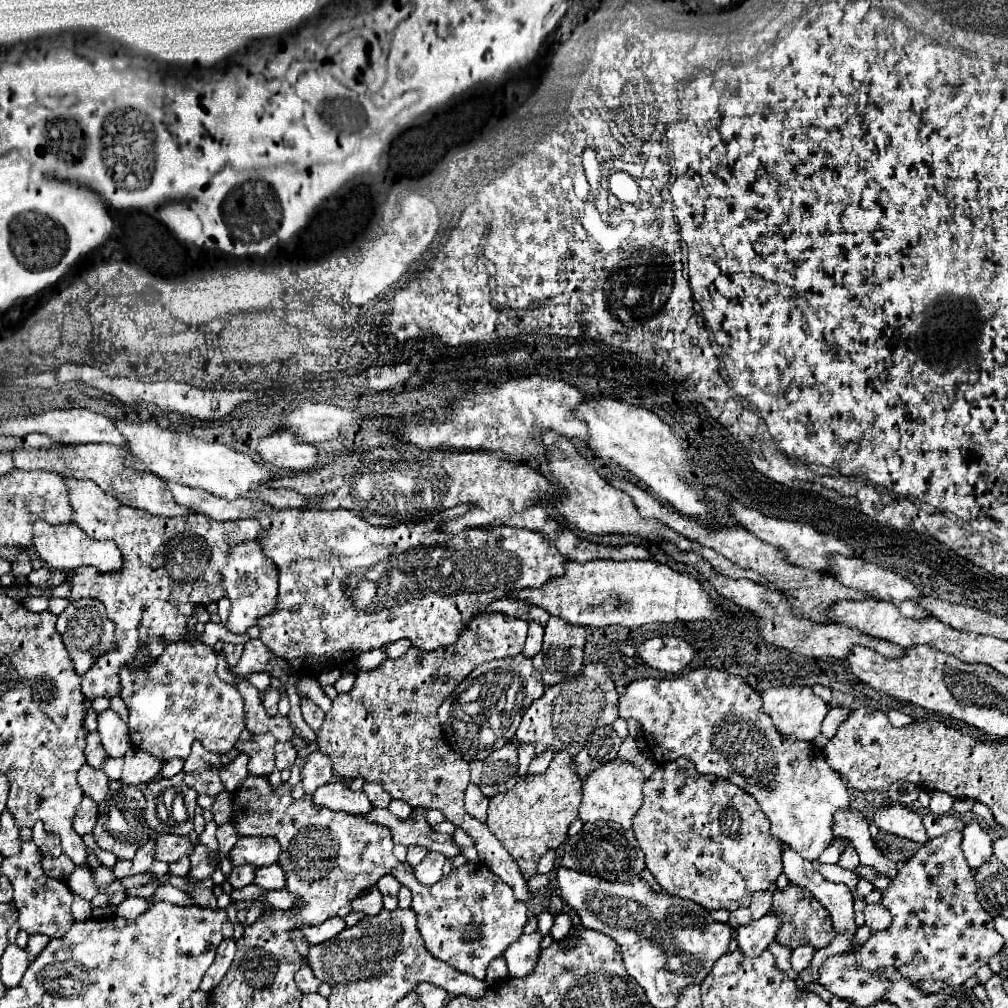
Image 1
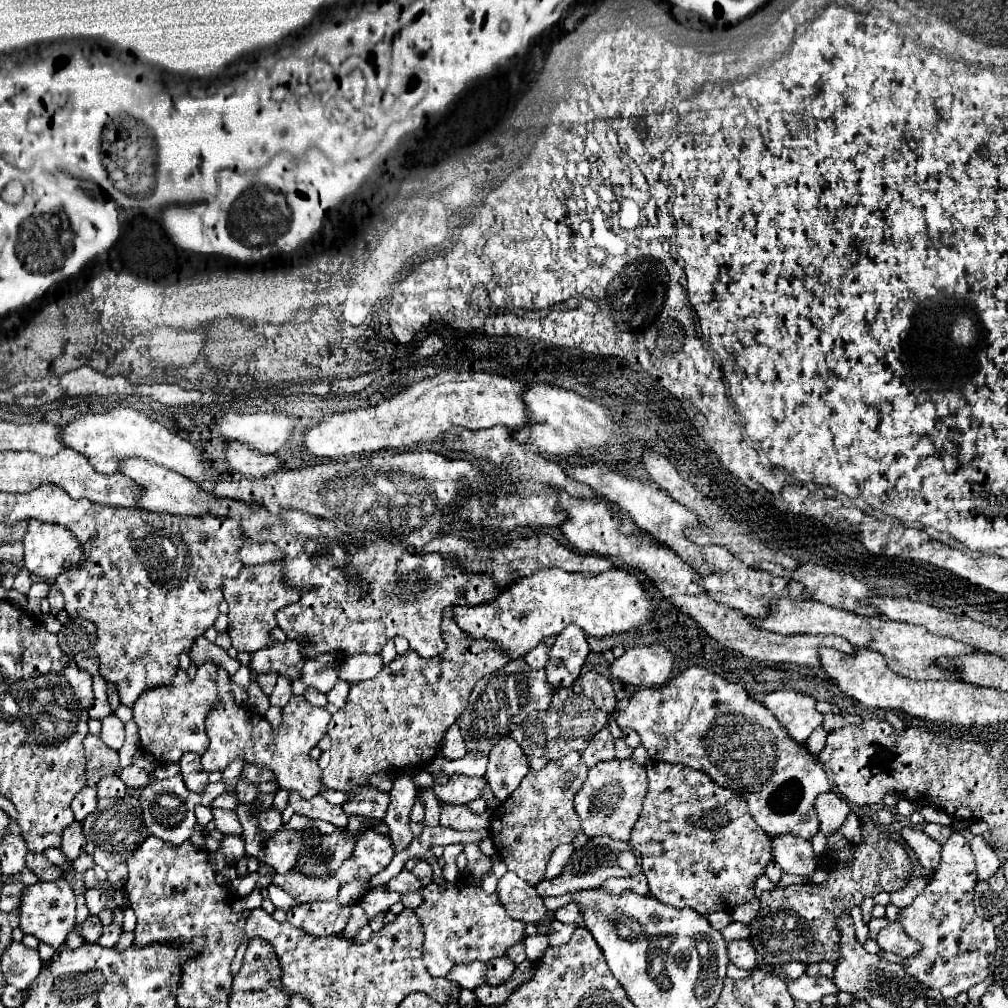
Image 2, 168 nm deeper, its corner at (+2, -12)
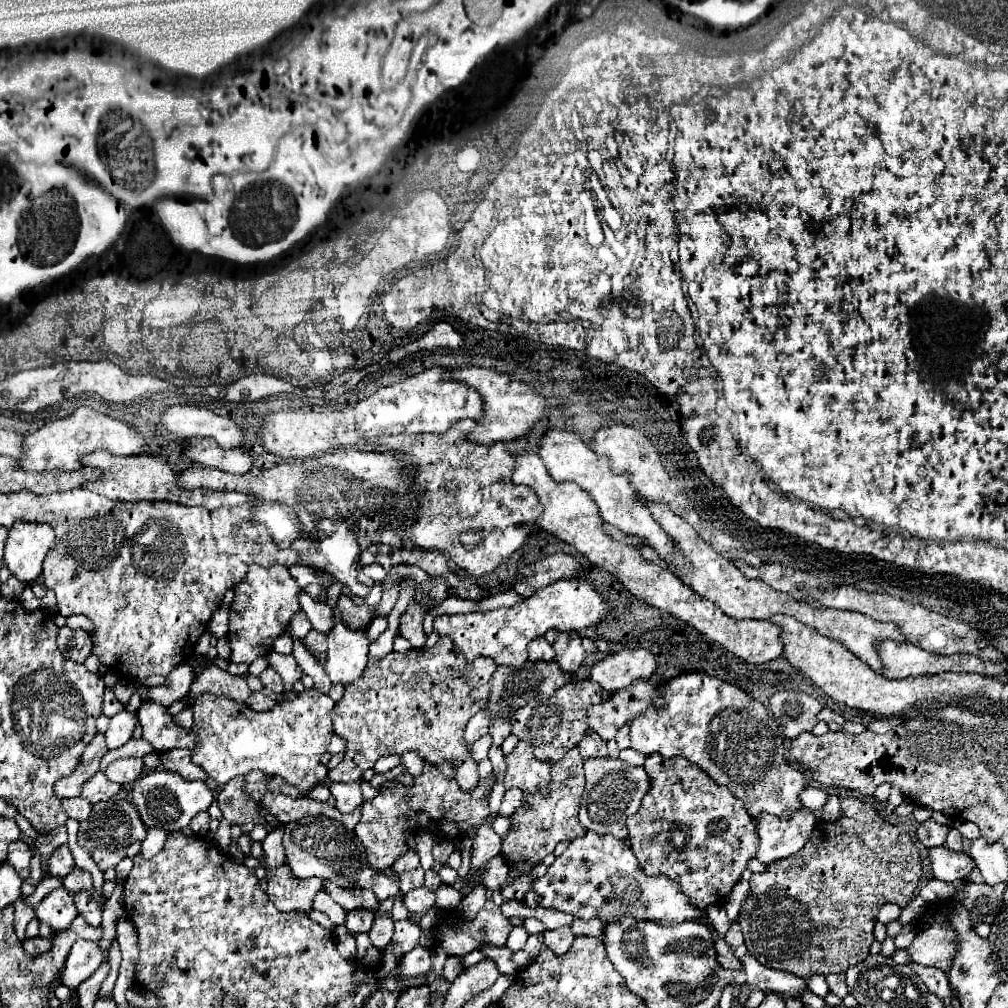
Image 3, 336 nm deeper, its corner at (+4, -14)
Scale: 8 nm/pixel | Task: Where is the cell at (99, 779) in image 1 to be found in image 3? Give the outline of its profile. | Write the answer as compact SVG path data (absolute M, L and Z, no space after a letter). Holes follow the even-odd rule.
M81 797L61 799L61 807L67 813L67 817L77 819L77 821L85 821L91 813L91 803L87 799L81 799Z

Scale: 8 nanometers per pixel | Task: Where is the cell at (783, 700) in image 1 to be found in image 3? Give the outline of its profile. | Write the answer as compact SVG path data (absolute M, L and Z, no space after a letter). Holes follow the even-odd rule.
M797 691L775 693L769 699L769 707L789 739L799 737L805 731L813 731L817 725L817 713L823 709L817 699Z

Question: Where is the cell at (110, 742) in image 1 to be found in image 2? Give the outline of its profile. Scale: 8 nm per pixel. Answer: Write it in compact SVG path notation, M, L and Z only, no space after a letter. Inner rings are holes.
M107 715L105 719L101 719L101 739L107 747L119 751L121 745L123 745L123 739L125 739L125 731L123 731L123 723L115 717L115 715Z

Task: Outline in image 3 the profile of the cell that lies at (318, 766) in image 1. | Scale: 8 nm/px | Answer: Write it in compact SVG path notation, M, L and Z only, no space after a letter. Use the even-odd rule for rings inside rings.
M305 689L293 701L279 703L265 713L257 713L245 703L227 697L201 695L193 701L195 723L191 731L197 735L197 747L193 747L191 759L219 785L225 785L237 775L261 769L269 775L283 777L289 785L295 785L305 793L327 775L321 757L333 735L333 705L335 701L317 689Z

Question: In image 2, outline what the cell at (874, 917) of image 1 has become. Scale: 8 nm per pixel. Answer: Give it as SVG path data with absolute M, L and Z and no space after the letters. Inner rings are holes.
M889 923L885 929L879 931L875 941L877 941L877 945L881 949L891 951L891 953L895 953L899 957L911 957L913 953L919 951L919 945L911 937L907 937L903 933L899 923Z

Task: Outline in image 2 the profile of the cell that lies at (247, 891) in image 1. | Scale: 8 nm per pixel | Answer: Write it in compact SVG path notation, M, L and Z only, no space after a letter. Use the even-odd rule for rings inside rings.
M269 885L269 887L267 887L267 893L269 893L269 899L273 901L273 905L275 905L277 909L289 909L289 907L297 905L295 899L291 899L289 893L285 893L283 889L279 889L279 887L275 887L275 885Z

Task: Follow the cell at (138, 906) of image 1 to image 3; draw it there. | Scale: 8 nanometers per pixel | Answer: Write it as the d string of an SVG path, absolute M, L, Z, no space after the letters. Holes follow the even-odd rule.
M79 939L65 961L65 969L61 975L61 983L69 989L77 989L85 979L89 979L101 965L103 953L97 943Z

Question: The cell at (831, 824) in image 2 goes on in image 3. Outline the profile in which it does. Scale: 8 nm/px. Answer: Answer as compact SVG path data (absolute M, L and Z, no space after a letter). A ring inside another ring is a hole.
M807 787L803 793L801 793L801 803L811 809L811 811L817 811L821 809L825 803L827 803L827 793L817 789L817 787Z

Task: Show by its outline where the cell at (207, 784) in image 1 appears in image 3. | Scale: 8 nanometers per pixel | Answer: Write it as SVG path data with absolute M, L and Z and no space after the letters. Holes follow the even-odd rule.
M173 749L173 751L165 751L159 755L161 757L161 763L167 771L175 771L179 773L181 777L185 779L201 779L205 781L207 775L201 767L197 767L195 763L191 763L191 751L185 751L185 749Z

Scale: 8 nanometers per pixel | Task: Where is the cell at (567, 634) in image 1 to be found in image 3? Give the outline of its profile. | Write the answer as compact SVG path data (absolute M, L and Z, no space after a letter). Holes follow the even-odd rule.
M577 631L559 633L557 641L553 643L553 649L557 665L567 673L575 673L585 661L585 649L581 645L581 637Z

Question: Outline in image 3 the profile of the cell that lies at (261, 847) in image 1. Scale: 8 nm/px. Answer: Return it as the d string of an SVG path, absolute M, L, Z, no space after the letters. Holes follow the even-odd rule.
M325 815L305 817L285 825L283 845L287 849L287 863L291 871L299 879L319 877L323 881L335 881L345 889L373 889L373 893L383 901L387 897L397 897L399 893L399 877L393 869L373 871L365 859L365 847L357 839L353 829L341 827L335 819Z

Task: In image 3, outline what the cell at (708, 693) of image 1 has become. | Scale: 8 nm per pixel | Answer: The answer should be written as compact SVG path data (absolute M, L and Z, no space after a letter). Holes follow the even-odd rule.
M685 673L671 679L665 687L663 699L663 711L659 711L657 707L649 707L645 715L637 717L631 723L631 747L635 751L643 755L661 753L663 757L687 757L719 785L729 787L729 791L745 803L745 809L751 817L759 817L761 813L781 817L787 815L787 811L801 807L799 793L807 787L807 779L795 765L787 761L785 749L779 747L781 727L775 723L763 703L753 701L743 689L707 673Z

